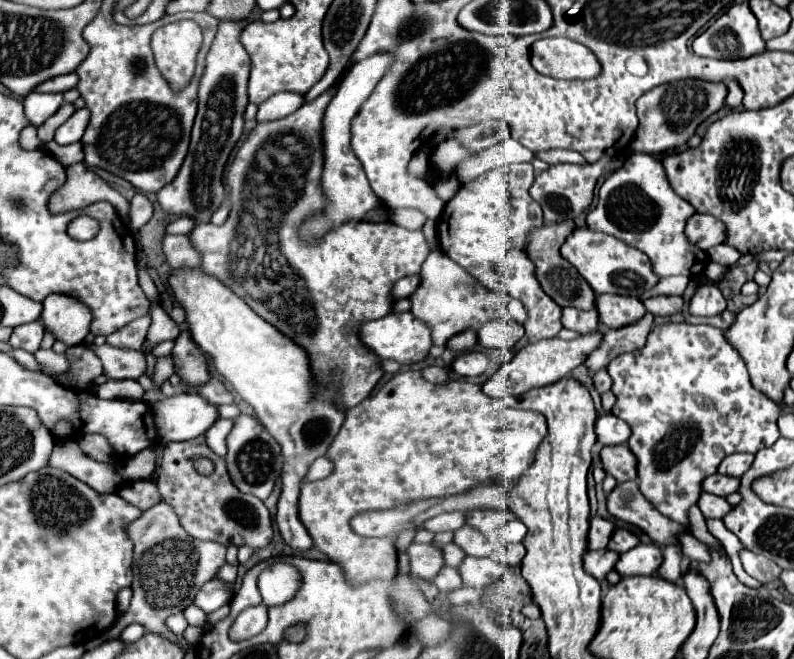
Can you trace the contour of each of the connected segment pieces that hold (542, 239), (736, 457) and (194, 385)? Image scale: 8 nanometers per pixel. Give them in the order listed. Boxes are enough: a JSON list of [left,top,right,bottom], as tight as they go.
[[527,222,595,310],[719,454,755,476],[171,330,209,392]]

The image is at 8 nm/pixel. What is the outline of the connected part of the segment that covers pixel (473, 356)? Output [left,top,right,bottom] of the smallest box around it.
[451,352,489,376]

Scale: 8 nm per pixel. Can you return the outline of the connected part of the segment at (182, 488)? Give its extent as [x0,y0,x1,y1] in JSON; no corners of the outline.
[157,436,273,548]

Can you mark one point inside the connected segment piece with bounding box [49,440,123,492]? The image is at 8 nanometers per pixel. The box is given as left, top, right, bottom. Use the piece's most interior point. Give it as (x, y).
(67, 456)

